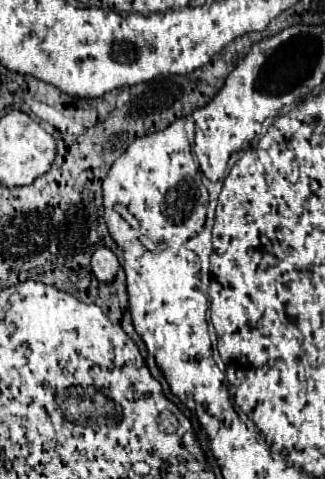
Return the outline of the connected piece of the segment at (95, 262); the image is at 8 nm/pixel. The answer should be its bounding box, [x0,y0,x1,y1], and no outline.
[92,247,120,283]

